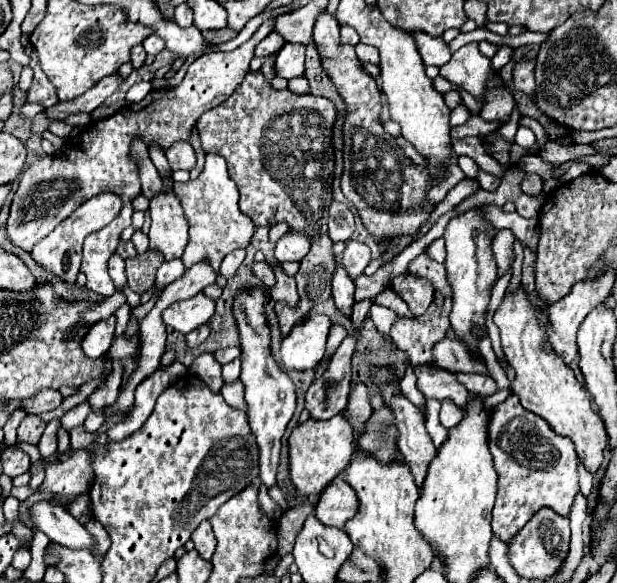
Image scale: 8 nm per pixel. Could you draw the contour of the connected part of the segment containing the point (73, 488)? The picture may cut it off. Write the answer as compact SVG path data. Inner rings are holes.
M74 450L66 462L54 462L46 468L46 480L40 486L40 492L30 496L20 506L20 520L26 526L30 524L28 508L38 500L52 500L52 494L62 496L64 500L72 500L74 496L88 492L94 480L94 468L90 466L90 450Z

